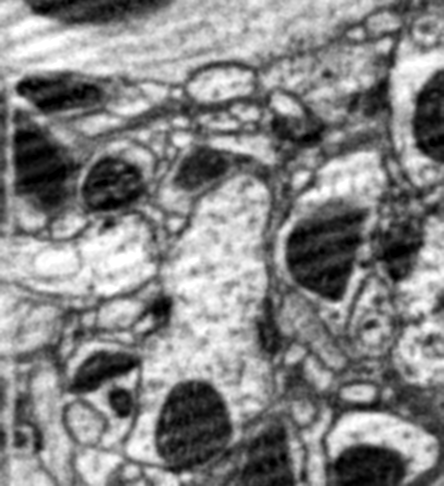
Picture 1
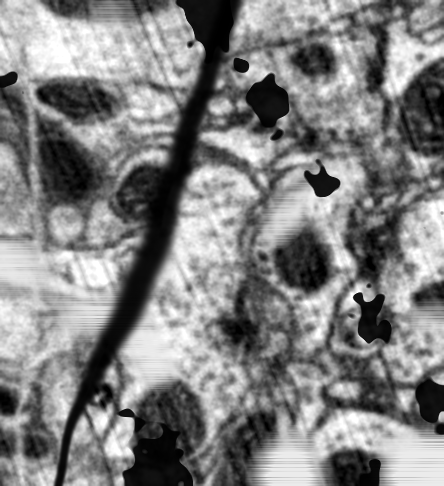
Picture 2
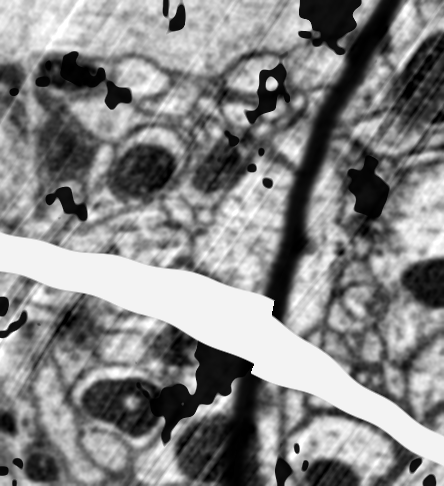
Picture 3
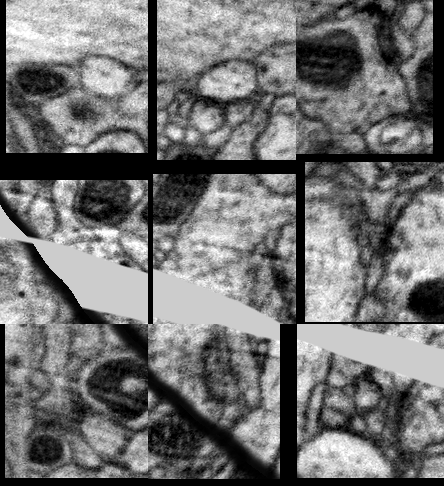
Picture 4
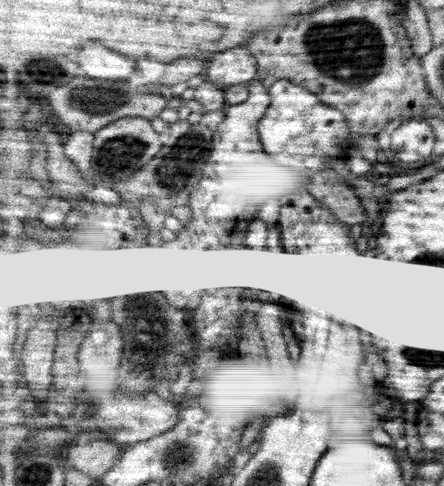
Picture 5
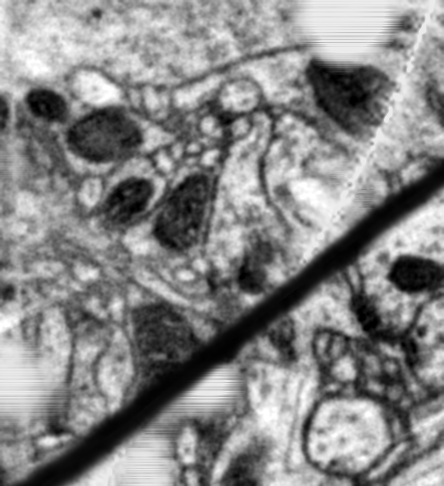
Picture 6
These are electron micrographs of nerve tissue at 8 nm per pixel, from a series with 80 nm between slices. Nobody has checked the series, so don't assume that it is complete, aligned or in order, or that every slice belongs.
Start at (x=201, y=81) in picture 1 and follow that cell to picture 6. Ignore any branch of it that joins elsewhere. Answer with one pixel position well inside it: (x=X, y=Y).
(x=240, y=98)

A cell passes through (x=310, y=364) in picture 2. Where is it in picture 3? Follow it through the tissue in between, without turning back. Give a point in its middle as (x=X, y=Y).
(x=296, y=412)

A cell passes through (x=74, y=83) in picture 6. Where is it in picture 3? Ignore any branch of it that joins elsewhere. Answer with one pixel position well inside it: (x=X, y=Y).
(x=140, y=79)

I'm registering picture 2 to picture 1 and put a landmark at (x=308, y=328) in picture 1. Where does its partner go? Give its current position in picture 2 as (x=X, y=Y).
(x=290, y=323)

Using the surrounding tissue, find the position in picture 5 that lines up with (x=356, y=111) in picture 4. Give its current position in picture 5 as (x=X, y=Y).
(x=370, y=105)

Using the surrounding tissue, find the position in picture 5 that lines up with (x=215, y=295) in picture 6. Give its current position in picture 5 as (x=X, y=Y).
(x=204, y=244)

